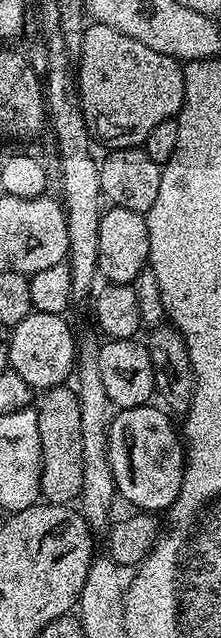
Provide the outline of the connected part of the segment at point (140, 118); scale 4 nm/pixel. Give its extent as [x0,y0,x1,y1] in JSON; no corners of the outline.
[78,22,184,148]

